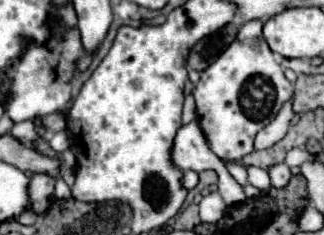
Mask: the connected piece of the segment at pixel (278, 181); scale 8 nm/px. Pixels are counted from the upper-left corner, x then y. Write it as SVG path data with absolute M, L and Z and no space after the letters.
M276 164L274 168L270 168L270 178L274 188L284 188L290 180L290 168L286 164Z

